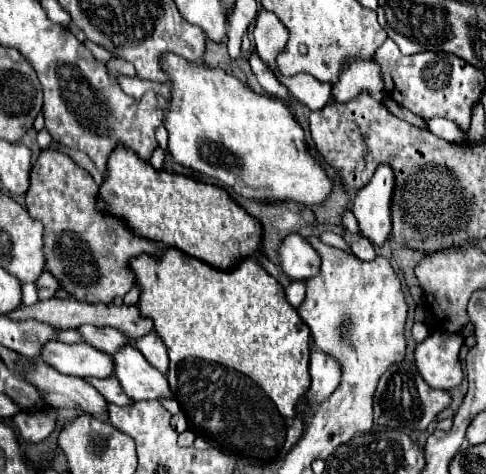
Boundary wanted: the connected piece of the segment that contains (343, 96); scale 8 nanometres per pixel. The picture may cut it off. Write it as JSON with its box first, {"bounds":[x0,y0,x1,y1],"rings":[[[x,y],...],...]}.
{"bounds":[333,56,385,102],"rings":[[[375,56],[349,60],[345,72],[341,72],[337,84],[333,84],[333,98],[337,102],[349,102],[363,90],[371,92],[375,100],[385,97],[384,83]]]}

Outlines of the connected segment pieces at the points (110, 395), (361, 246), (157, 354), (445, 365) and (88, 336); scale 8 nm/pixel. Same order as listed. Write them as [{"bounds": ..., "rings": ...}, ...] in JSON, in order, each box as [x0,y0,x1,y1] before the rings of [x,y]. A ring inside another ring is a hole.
[{"bounds":[87,376,133,406],"rings":[[[111,376],[111,378],[89,378],[87,382],[111,404],[117,404],[117,406],[133,404],[129,400],[129,396],[123,394],[123,388],[121,388],[121,384],[119,384],[119,380],[115,376]]]},{"bounds":[345,232,377,260],"rings":[[[345,232],[345,240],[347,240],[347,244],[351,246],[351,250],[355,252],[355,256],[357,256],[359,260],[373,260],[373,258],[377,256],[375,250],[373,250],[373,244],[371,244],[369,240],[365,240],[363,236]]]},{"bounds":[135,330,169,374],"rings":[[[155,330],[149,332],[147,336],[139,338],[139,340],[135,342],[135,346],[137,346],[137,350],[147,358],[149,364],[153,364],[153,366],[155,366],[159,372],[163,372],[163,374],[167,372],[167,364],[169,364],[169,360],[167,360],[167,348],[165,348],[163,340],[157,338]]]},{"bounds":[415,330,463,390],"rings":[[[443,330],[433,332],[427,340],[417,344],[415,364],[429,386],[449,390],[461,384],[463,380],[463,368],[459,362],[461,346],[463,346],[461,334],[449,334]]]},{"bounds":[79,324,131,354],"rings":[[[85,324],[79,328],[79,332],[83,334],[83,340],[89,342],[91,346],[107,352],[107,354],[115,354],[119,352],[123,346],[131,344],[131,340],[127,336],[123,336],[123,332],[115,330],[115,328],[97,328],[91,324]]]}]

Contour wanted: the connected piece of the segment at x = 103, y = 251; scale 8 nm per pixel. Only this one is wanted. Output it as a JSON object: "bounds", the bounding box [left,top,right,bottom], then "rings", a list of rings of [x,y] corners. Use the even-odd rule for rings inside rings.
{"bounds":[25,148,161,304],"rings":[[[49,148],[41,152],[33,164],[25,206],[29,216],[45,226],[47,270],[61,280],[63,290],[89,304],[111,304],[115,296],[127,294],[135,282],[129,266],[131,258],[149,254],[159,260],[161,246],[149,238],[133,234],[123,220],[99,210],[95,206],[97,196],[99,186],[91,174],[75,164],[65,152]]]}

